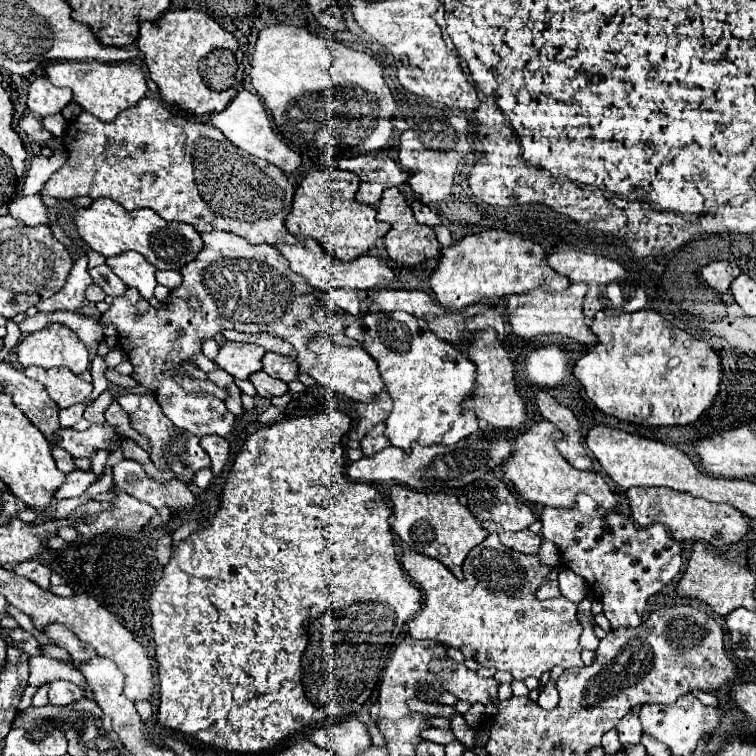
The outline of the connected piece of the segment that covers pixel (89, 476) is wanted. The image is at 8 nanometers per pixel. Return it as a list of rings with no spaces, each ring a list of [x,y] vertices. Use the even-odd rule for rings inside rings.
[[[73,470],[73,472],[67,474],[67,480],[65,480],[63,486],[55,492],[55,496],[57,496],[57,498],[77,498],[77,496],[81,496],[93,482],[95,482],[95,474],[93,474],[93,472]]]

